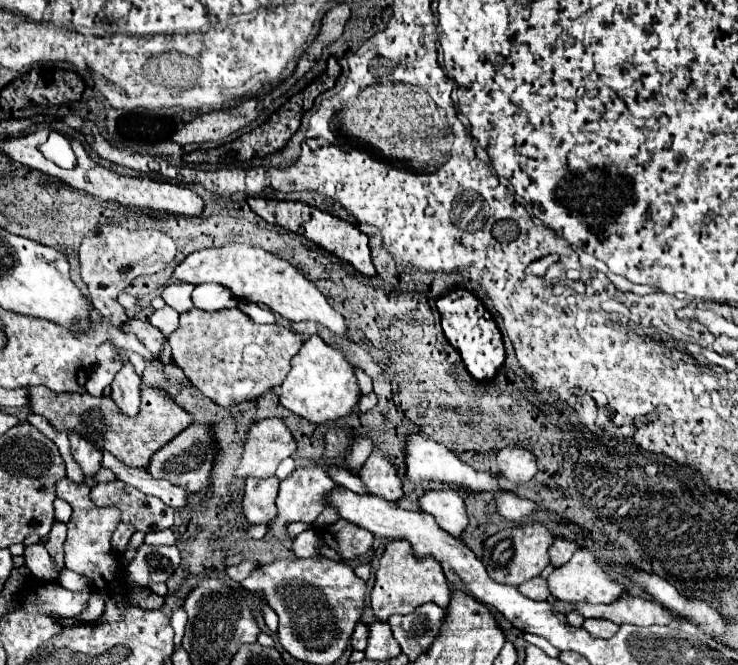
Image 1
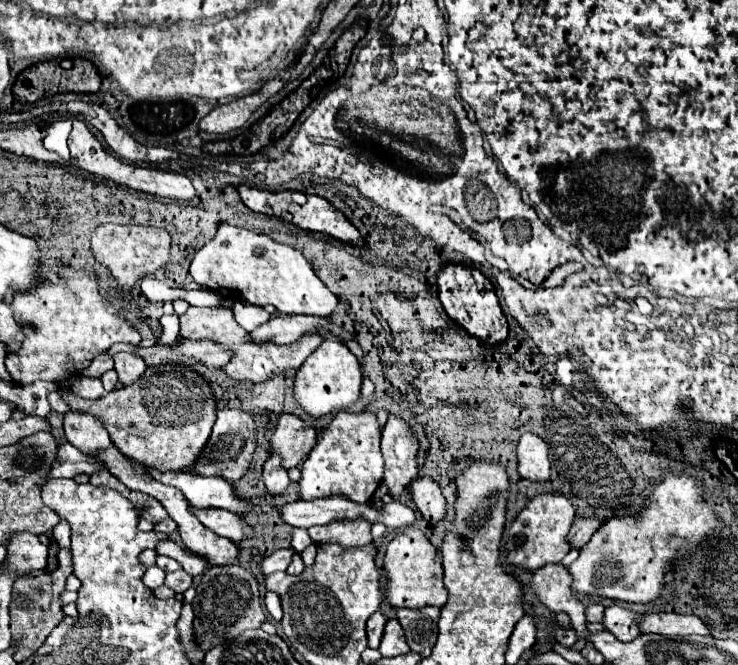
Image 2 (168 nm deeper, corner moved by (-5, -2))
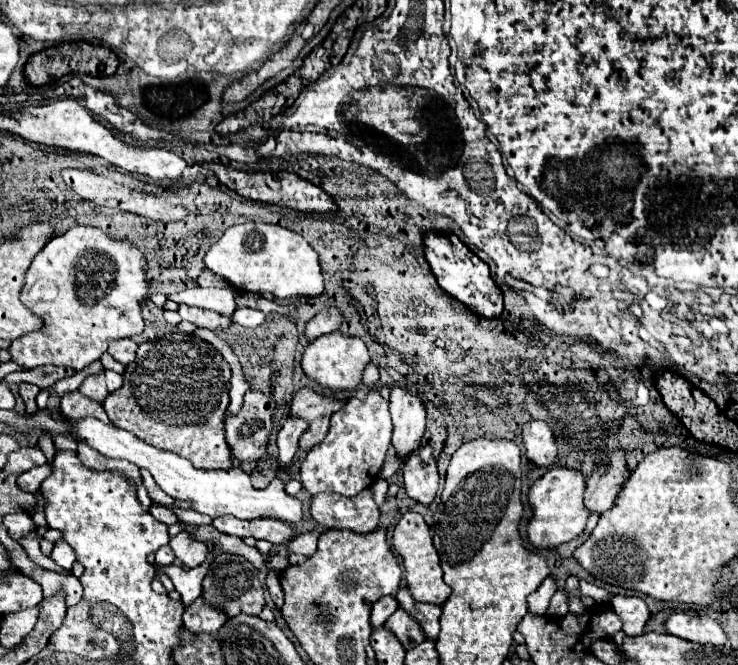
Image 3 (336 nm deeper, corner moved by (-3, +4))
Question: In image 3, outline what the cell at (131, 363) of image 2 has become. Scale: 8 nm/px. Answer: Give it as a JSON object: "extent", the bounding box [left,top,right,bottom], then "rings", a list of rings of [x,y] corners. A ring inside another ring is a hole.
{"extent":[108,339,138,365],"rings":[[[116,339],[112,341],[112,345],[108,347],[108,353],[122,365],[128,365],[134,361],[136,357],[136,349],[138,345],[132,339]]]}

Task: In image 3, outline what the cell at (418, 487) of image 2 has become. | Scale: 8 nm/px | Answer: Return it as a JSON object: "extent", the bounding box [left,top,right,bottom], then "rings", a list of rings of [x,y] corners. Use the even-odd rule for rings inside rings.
{"extent":[404,447,438,505],"rings":[[[420,447],[404,461],[404,489],[408,497],[422,505],[430,505],[438,491],[438,471],[430,447]]]}

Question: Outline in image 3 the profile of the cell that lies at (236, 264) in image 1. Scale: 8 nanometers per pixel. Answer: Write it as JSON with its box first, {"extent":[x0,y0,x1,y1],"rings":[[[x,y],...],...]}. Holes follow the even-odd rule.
{"extent":[204,223,324,301],"rings":[[[242,223],[228,227],[222,237],[206,251],[204,265],[208,271],[224,277],[230,287],[250,293],[270,293],[280,301],[308,299],[324,293],[324,277],[318,265],[316,251],[298,233],[268,225]]]}

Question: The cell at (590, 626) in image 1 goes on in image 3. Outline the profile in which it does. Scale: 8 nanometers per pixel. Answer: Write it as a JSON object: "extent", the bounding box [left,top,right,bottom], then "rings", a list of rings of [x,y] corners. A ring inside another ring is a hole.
{"extent":[610,595,650,635],"rings":[[[616,595],[610,601],[614,613],[622,619],[622,631],[626,635],[640,635],[644,631],[644,623],[650,617],[646,603],[638,597],[624,597]]]}

